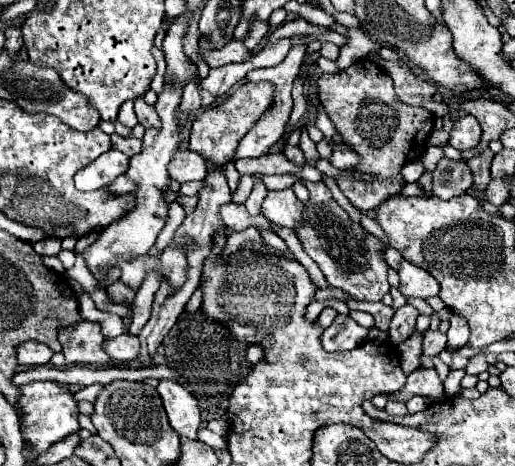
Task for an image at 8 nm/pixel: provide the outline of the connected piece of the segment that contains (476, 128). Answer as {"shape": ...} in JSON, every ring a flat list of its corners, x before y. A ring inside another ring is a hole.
{"shape":[[466,115,454,121,454,129,450,131,450,145,456,149,472,149,478,145,480,141,480,125,476,121,476,117]]}

